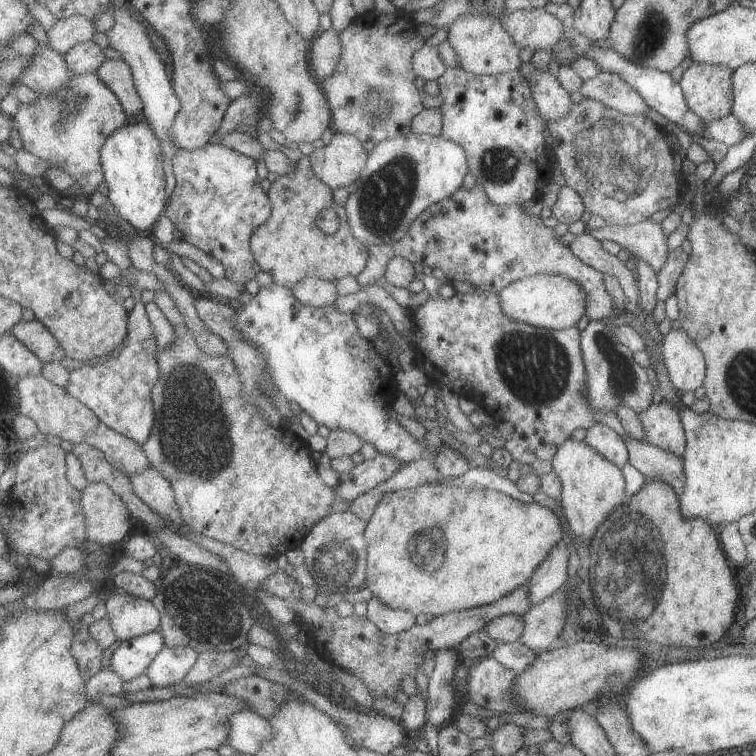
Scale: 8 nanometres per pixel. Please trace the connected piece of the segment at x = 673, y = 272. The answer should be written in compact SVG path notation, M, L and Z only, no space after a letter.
M686 241L682 247L678 247L667 254L664 268L657 274L659 280L658 300L665 301L669 296L675 294L677 280L686 266L686 260L688 260L686 254L689 250L690 244Z

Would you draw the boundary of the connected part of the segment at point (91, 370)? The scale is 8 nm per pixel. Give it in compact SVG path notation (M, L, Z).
M142 299L131 312L128 344L119 357L74 370L67 389L90 406L108 426L145 445L152 438L157 425L157 406L153 392L163 375L159 353L154 324Z

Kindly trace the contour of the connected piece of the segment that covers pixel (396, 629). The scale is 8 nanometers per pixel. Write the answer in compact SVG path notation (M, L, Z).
M376 596L368 604L368 617L386 634L400 634L417 625L418 615L412 611L392 608Z

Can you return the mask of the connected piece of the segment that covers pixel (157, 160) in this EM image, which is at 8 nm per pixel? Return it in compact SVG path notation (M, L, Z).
M140 122L118 129L103 148L103 165L110 188L108 198L122 218L143 234L151 233L169 209L171 197L168 196L168 174L162 145L153 126Z

